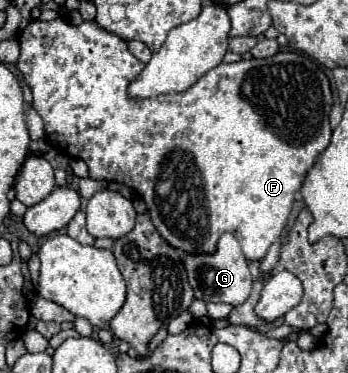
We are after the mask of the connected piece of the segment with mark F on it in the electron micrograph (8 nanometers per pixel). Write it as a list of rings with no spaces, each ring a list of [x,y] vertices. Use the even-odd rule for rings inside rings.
[[[56,18],[54,22],[34,20],[22,30],[18,42],[20,42],[20,58],[18,58],[16,66],[32,90],[32,96],[34,96],[32,106],[44,120],[48,140],[54,146],[62,148],[68,156],[84,160],[90,170],[90,178],[126,184],[126,186],[134,188],[144,198],[150,218],[152,218],[152,224],[158,228],[158,232],[164,236],[164,240],[170,246],[174,246],[182,252],[214,252],[220,234],[234,232],[236,238],[240,240],[244,256],[248,260],[262,260],[264,254],[268,252],[268,248],[280,240],[286,220],[290,216],[292,204],[294,204],[294,194],[300,190],[304,176],[314,166],[316,158],[326,150],[326,146],[330,142],[330,134],[332,134],[330,120],[328,120],[330,108],[332,108],[332,90],[330,90],[330,82],[328,82],[326,74],[318,68],[320,64],[316,60],[312,60],[310,56],[300,54],[300,52],[278,52],[278,54],[274,54],[270,58],[262,58],[262,60],[250,58],[250,60],[240,60],[236,64],[218,64],[208,74],[204,74],[190,90],[182,92],[182,98],[180,98],[180,92],[178,94],[172,92],[172,94],[162,94],[156,98],[134,100],[128,96],[128,86],[140,76],[140,72],[144,70],[144,64],[128,50],[128,44],[124,40],[100,30],[96,26],[96,22],[88,20],[88,22],[82,22],[80,26],[72,26],[62,18]],[[188,128],[196,128],[196,140],[194,140],[196,148],[188,144]]]

